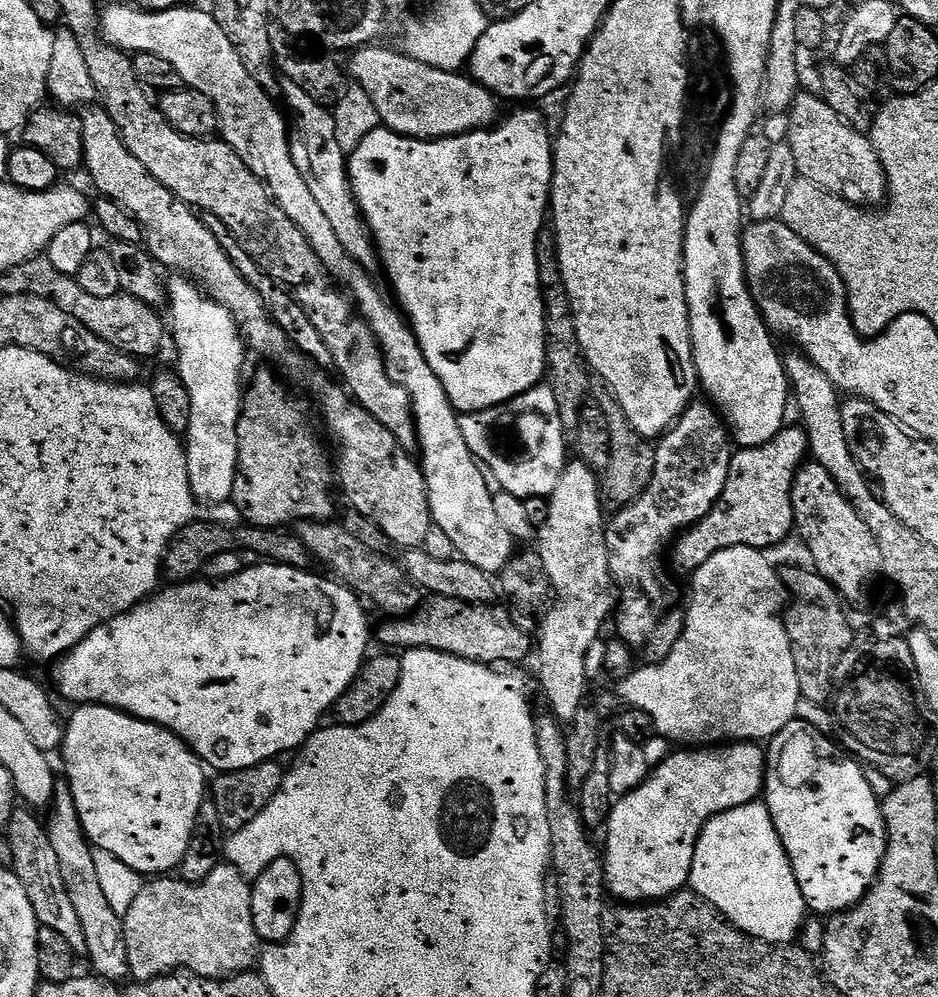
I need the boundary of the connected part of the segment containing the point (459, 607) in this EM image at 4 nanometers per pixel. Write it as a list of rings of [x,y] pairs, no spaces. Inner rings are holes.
[[[432,596],[424,604],[424,609],[413,611],[411,614],[399,618],[385,619],[385,624],[378,628],[378,640],[385,644],[388,650],[415,650],[429,648],[435,652],[445,652],[448,656],[457,656],[475,664],[489,666],[508,666],[516,664],[533,655],[534,640],[520,629],[520,624],[504,608],[492,608],[483,604],[467,604],[461,600],[451,600],[445,596]]]

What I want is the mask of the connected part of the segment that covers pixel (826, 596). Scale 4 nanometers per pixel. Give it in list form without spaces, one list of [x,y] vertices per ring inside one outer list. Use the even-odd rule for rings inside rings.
[[[793,571],[793,580],[788,592],[795,596],[787,615],[788,637],[794,654],[794,670],[798,670],[800,695],[810,703],[825,705],[832,697],[832,679],[836,676],[838,662],[844,651],[852,645],[854,627],[843,612],[841,601],[834,595],[831,585],[825,583],[815,571]]]

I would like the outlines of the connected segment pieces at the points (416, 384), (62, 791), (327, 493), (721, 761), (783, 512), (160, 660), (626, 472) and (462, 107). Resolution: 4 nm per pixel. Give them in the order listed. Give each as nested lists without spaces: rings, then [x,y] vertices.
[[[131,3],[128,4],[112,4],[105,12],[103,9],[98,20],[98,28],[103,39],[114,45],[115,48],[129,54],[149,52],[158,58],[166,58],[166,62],[170,62],[170,66],[174,66],[174,70],[187,87],[194,89],[195,92],[206,94],[206,98],[212,101],[216,108],[219,131],[224,131],[222,133],[224,143],[232,147],[234,154],[238,154],[238,158],[242,158],[242,162],[246,162],[246,166],[250,166],[254,178],[258,178],[264,183],[273,202],[282,210],[282,214],[286,214],[286,218],[290,218],[290,222],[294,222],[294,226],[298,226],[298,230],[302,230],[302,234],[306,234],[306,242],[310,242],[314,254],[320,259],[321,266],[327,270],[328,275],[337,285],[346,289],[353,305],[358,309],[358,315],[371,330],[376,347],[383,359],[386,374],[395,384],[402,386],[402,390],[406,390],[406,394],[410,394],[412,417],[416,420],[416,443],[418,453],[420,452],[418,464],[422,469],[428,491],[433,525],[441,528],[446,534],[446,538],[450,538],[459,559],[470,562],[470,566],[478,566],[478,570],[482,570],[486,574],[500,573],[514,555],[514,541],[510,534],[506,534],[502,522],[498,522],[498,514],[494,511],[494,492],[493,489],[488,489],[489,477],[476,457],[472,455],[470,446],[466,446],[466,438],[462,438],[462,430],[460,429],[460,416],[453,408],[446,390],[442,390],[442,382],[438,382],[434,370],[430,370],[430,366],[420,349],[420,343],[417,342],[405,317],[391,303],[388,305],[384,301],[383,294],[376,289],[375,282],[368,277],[369,269],[365,265],[359,264],[354,258],[350,258],[350,254],[346,254],[342,242],[338,242],[338,234],[334,234],[334,226],[330,226],[329,220],[326,219],[326,213],[318,207],[318,201],[310,195],[310,190],[306,187],[302,174],[298,174],[298,166],[294,166],[294,158],[292,157],[290,124],[285,113],[283,116],[276,109],[275,102],[268,97],[271,95],[246,70],[240,57],[240,51],[236,49],[234,42],[230,42],[230,38],[226,38],[226,30],[222,30],[222,26],[218,26],[211,11],[204,9],[203,12],[200,8],[181,6],[165,12],[144,12],[141,8],[137,8]]]
[[[57,783],[51,812],[52,821],[47,821],[46,831],[50,846],[54,846],[54,854],[58,854],[58,866],[62,870],[62,882],[66,882],[66,894],[70,894],[70,903],[78,914],[78,922],[82,922],[82,934],[86,937],[86,959],[92,963],[91,971],[101,980],[127,981],[130,973],[124,941],[124,922],[106,902],[105,893],[98,882],[98,873],[94,870],[93,845],[84,835],[84,827],[78,818],[78,810],[74,806],[72,791],[68,789],[67,783]]]
[[[260,372],[252,380],[252,385],[247,385],[242,396],[242,407],[240,410],[240,421],[238,422],[238,466],[236,467],[236,481],[232,487],[231,503],[236,504],[236,508],[245,516],[247,523],[254,528],[270,528],[273,530],[283,529],[283,524],[299,525],[301,522],[328,522],[333,519],[336,512],[336,500],[332,497],[334,492],[334,460],[324,449],[322,441],[316,437],[316,432],[312,429],[312,424],[308,421],[308,416],[304,413],[304,408],[288,393],[288,388],[272,372]]]
[[[732,742],[727,746],[700,746],[695,750],[676,750],[667,756],[661,764],[655,765],[649,771],[646,782],[638,786],[630,794],[619,797],[613,803],[612,813],[608,815],[606,833],[608,832],[608,841],[602,844],[602,863],[604,866],[604,882],[609,893],[617,896],[617,901],[636,904],[639,902],[664,902],[674,893],[681,891],[691,881],[692,863],[696,853],[696,843],[700,837],[700,832],[709,820],[713,820],[718,814],[729,812],[732,808],[755,804],[761,799],[764,790],[764,765],[766,763],[766,752],[759,743],[756,742]]]
[[[797,425],[781,428],[770,442],[764,443],[762,446],[737,449],[732,456],[726,486],[723,487],[718,502],[711,508],[710,514],[673,541],[670,556],[672,552],[672,564],[675,570],[688,576],[701,568],[714,554],[724,549],[732,549],[734,546],[750,546],[752,549],[764,551],[788,538],[795,529],[792,482],[797,470],[808,455],[808,435],[803,427]]]
[[[256,562],[256,565],[245,566],[241,572],[234,574],[234,578],[226,578],[225,580],[214,580],[211,581],[207,578],[196,578],[191,582],[176,582],[171,586],[172,588],[161,587],[159,591],[148,597],[146,600],[140,601],[140,603],[133,606],[133,608],[128,608],[125,612],[118,612],[112,617],[108,623],[98,626],[89,634],[89,636],[84,637],[84,641],[78,646],[71,648],[66,655],[61,656],[59,660],[55,661],[54,669],[52,672],[52,680],[56,683],[56,688],[65,696],[66,699],[72,703],[72,706],[79,706],[81,704],[104,704],[108,708],[116,708],[119,712],[129,712],[130,715],[138,717],[140,720],[148,720],[152,724],[157,724],[162,726],[166,730],[170,730],[175,736],[183,740],[197,756],[200,757],[201,761],[209,769],[217,768],[215,771],[217,773],[223,774],[226,772],[237,772],[238,770],[246,770],[247,768],[253,768],[259,764],[265,764],[268,760],[276,760],[280,758],[283,752],[295,753],[302,745],[306,743],[308,737],[312,735],[313,732],[317,731],[321,727],[324,715],[329,715],[330,709],[335,705],[336,699],[342,695],[342,693],[349,688],[349,686],[354,682],[354,678],[360,672],[361,666],[364,664],[366,657],[369,655],[368,652],[368,639],[373,639],[374,632],[368,629],[368,616],[364,613],[365,605],[362,603],[359,596],[354,592],[348,591],[347,588],[341,586],[335,579],[327,578],[328,580],[323,580],[320,576],[315,576],[312,570],[305,570],[302,568],[291,568],[285,564],[273,564],[271,562]]]
[[[600,386],[597,392],[595,389],[594,403],[603,410],[610,426],[610,466],[606,466],[606,470],[599,477],[600,503],[609,513],[615,514],[627,504],[633,504],[646,490],[646,486],[650,486],[656,449],[649,437],[639,436],[634,426],[630,426],[619,402],[613,398],[607,387]]]
[[[365,46],[351,53],[350,76],[351,79],[352,76],[356,79],[353,80],[355,87],[366,90],[370,102],[374,102],[383,127],[398,133],[399,136],[409,136],[415,140],[445,140],[451,136],[461,136],[469,130],[491,128],[497,123],[496,115],[500,112],[499,106],[501,107],[497,97],[481,84],[477,84],[471,75],[438,70],[429,64],[411,60],[401,51],[390,52],[386,48],[376,47],[380,46]]]

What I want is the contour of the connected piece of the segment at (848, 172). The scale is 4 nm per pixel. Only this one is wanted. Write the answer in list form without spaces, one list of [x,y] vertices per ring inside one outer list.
[[[807,90],[801,91],[792,101],[788,118],[786,143],[792,148],[799,179],[809,180],[848,204],[880,206],[885,203],[884,167],[865,133],[851,128],[841,116],[830,110],[823,98],[811,96]]]

